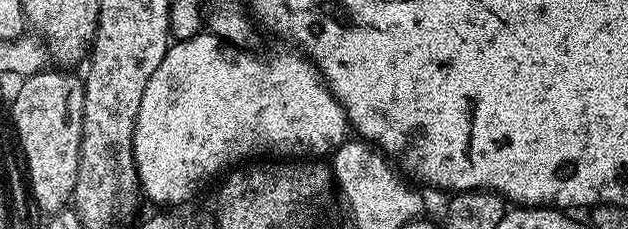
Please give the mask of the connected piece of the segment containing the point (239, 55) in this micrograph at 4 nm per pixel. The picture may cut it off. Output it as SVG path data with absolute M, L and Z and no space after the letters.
M200 32L168 45L165 60L149 76L149 84L145 84L135 121L135 171L146 201L148 198L156 202L159 208L179 208L210 178L218 179L224 172L246 163L243 162L246 158L259 160L262 154L272 154L275 160L299 160L304 156L323 160L348 140L347 113L331 94L323 75L298 49L287 49L291 50L258 58L258 53L231 46L210 32Z

